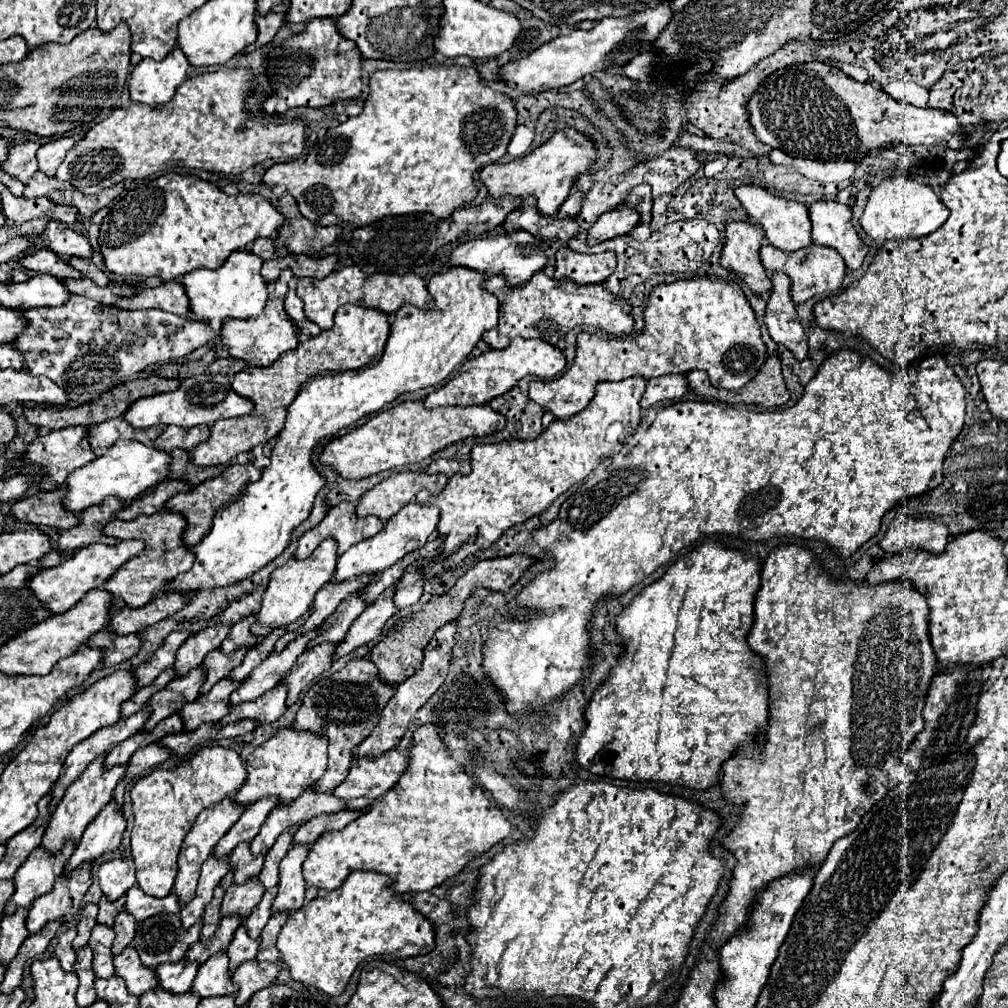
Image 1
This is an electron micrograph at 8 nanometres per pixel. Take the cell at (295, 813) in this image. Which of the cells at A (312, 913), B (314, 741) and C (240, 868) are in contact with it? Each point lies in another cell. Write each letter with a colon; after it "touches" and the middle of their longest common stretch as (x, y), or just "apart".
A: apart
B: touches (292, 800)
C: touches (251, 853)

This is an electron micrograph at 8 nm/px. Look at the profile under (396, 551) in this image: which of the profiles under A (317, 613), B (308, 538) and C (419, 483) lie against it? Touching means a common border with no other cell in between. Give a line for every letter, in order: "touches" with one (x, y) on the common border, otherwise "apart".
A: touches (350, 578)
B: touches (362, 540)
C: touches (398, 510)

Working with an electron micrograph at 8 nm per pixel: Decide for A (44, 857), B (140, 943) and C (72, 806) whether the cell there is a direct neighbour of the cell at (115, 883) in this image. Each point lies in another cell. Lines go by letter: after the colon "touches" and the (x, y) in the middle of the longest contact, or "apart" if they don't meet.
A: apart
B: apart
C: apart

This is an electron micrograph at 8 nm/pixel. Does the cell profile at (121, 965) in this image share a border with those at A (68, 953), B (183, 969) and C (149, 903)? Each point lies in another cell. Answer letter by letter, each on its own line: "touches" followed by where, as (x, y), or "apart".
A: apart
B: touches (156, 977)
C: apart

